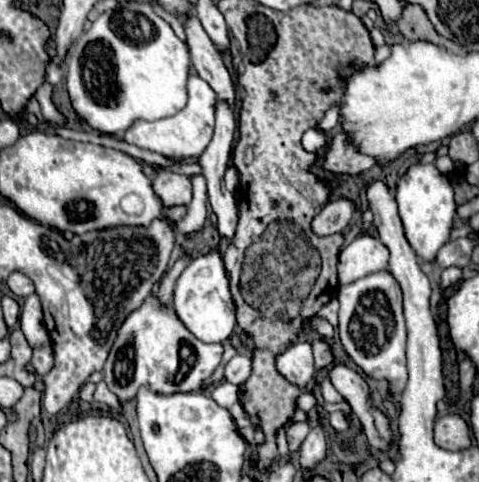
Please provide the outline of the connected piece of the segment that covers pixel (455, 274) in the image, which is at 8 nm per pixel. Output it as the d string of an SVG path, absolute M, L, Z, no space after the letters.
M449 267L441 272L440 275L440 287L441 290L453 286L456 284L456 281L459 281L462 278L462 270L458 267Z

